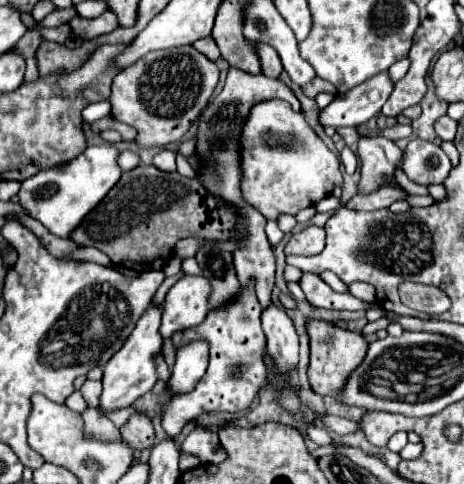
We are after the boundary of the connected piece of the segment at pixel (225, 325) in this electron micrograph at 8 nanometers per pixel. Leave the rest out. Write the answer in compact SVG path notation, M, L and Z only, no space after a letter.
M250 283L250 287L244 287L238 299L234 299L230 305L226 305L220 311L210 311L202 325L180 331L172 337L176 347L182 347L194 339L206 339L210 345L210 365L206 375L196 385L196 389L190 393L172 395L162 405L162 429L172 439L178 439L184 425L202 413L244 411L252 403L260 387L268 383L270 369L262 361L262 353L266 351L266 335L262 333L262 327L260 327L260 313L262 313L262 307Z

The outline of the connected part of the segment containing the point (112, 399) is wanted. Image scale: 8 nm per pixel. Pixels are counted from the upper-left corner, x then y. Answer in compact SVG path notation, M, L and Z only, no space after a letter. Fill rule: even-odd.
M152 303L144 311L144 315L138 319L134 331L130 333L130 337L126 339L122 349L108 361L108 365L104 369L104 377L102 377L102 383L104 383L104 391L100 397L100 411L102 413L132 405L138 397L148 393L154 387L154 383L158 381L156 355L162 353L162 335L158 331L160 319L162 319L162 305Z

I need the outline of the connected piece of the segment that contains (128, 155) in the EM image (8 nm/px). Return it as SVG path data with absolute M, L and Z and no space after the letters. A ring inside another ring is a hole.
M122 151L118 157L118 164L120 165L123 172L128 172L140 163L140 158L136 153L131 151Z

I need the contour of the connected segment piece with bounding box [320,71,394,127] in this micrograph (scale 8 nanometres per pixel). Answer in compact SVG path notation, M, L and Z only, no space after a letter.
M386 71L382 75L374 75L374 79L368 79L366 83L360 83L358 87L336 95L336 99L326 109L322 109L320 123L332 127L364 125L380 113L392 89L394 83Z

